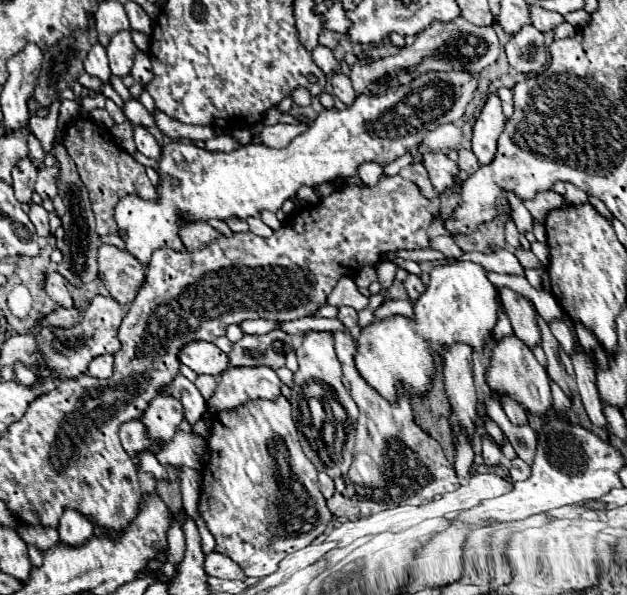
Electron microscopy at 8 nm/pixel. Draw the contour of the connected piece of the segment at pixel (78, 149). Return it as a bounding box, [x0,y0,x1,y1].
[64,117,156,235]

